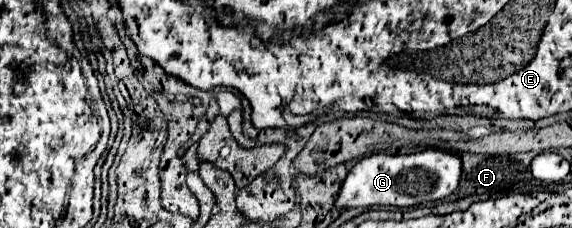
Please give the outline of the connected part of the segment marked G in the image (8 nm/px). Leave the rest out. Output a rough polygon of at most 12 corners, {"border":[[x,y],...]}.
{"border":[[440,149],[374,153],[334,209],[418,207],[458,189],[462,159]]}

